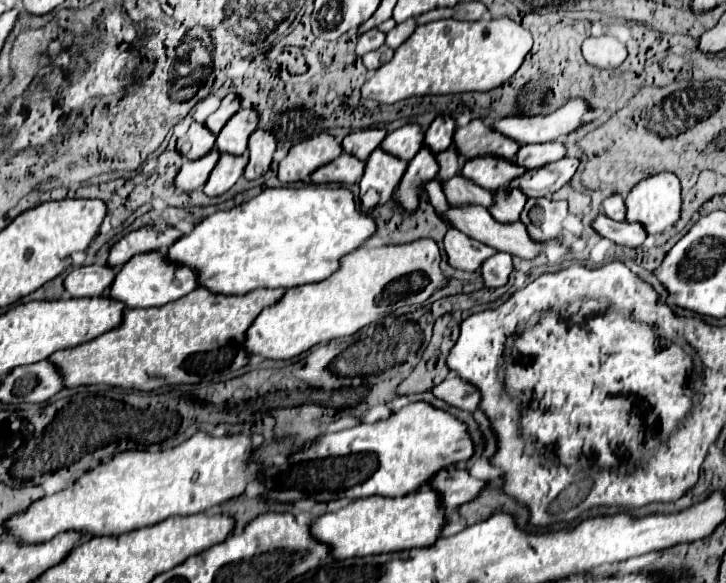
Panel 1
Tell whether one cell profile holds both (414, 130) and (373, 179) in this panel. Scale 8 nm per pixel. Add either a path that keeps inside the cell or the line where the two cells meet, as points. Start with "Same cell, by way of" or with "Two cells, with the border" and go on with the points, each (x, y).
Two cells, with the border (381, 146), (386, 152), (389, 152), (394, 156), (400, 157), (402, 160), (409, 161)

